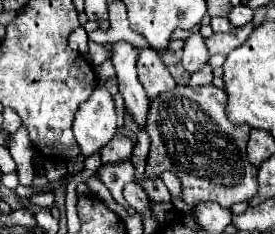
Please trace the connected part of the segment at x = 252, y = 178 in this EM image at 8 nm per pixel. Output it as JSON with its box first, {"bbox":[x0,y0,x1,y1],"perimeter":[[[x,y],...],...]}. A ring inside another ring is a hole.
{"bbox":[146,84,258,208],"perimeter":[[[176,84],[170,92],[156,96],[148,110],[146,132],[150,136],[150,154],[146,176],[156,180],[164,170],[178,176],[182,184],[180,198],[186,204],[218,202],[230,208],[236,202],[248,202],[258,192],[258,168],[246,160],[248,126],[234,126],[226,118],[226,92],[210,86],[190,88]]]}

